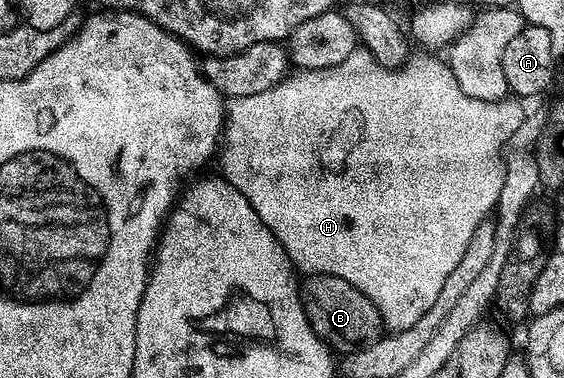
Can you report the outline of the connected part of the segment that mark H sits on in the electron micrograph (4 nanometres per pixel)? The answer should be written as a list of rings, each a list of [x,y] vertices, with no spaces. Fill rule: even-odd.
[[[358,49],[347,57],[347,61],[339,61],[339,65],[310,71],[297,69],[264,93],[229,99],[225,108],[223,146],[219,151],[221,167],[225,170],[222,171],[224,179],[235,185],[235,189],[239,189],[247,201],[251,201],[251,209],[255,209],[255,213],[259,213],[259,221],[263,221],[263,225],[275,233],[291,257],[294,268],[301,273],[338,275],[343,277],[343,281],[351,281],[355,289],[371,297],[375,309],[379,309],[382,324],[390,332],[411,329],[411,325],[415,325],[415,321],[419,321],[419,317],[423,317],[423,313],[435,305],[443,281],[447,281],[451,269],[455,269],[463,253],[467,253],[467,245],[475,229],[479,229],[479,225],[494,214],[497,192],[505,184],[505,147],[527,114],[526,108],[521,108],[517,104],[520,102],[513,97],[498,99],[495,103],[467,97],[444,58],[433,53],[417,54],[392,71],[379,65],[369,50]]]

